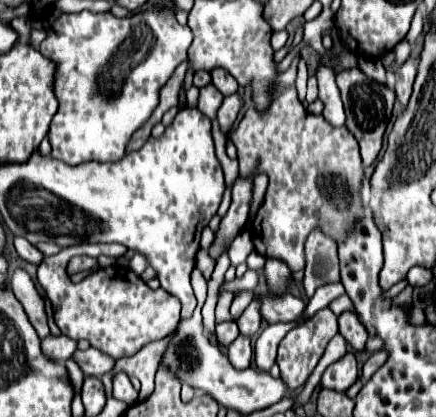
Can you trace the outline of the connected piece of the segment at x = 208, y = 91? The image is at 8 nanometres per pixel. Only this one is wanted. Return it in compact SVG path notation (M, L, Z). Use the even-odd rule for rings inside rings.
M213 83L199 89L199 105L197 105L197 109L201 113L205 113L207 117L217 119L217 111L219 111L221 103L223 103L223 93L219 93L219 89L213 87Z

